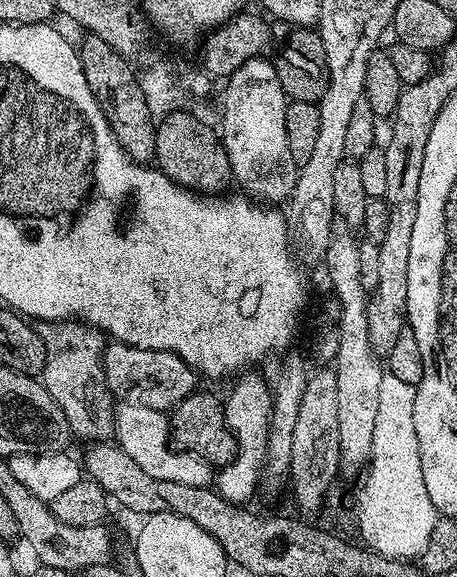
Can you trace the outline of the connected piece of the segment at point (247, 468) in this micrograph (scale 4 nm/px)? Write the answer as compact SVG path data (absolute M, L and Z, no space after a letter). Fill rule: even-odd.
M247 373L243 380L225 395L225 418L227 427L235 438L233 461L222 468L217 475L217 490L221 498L236 505L246 504L258 489L265 475L269 429L271 428L271 409L273 406L273 387L259 375Z

